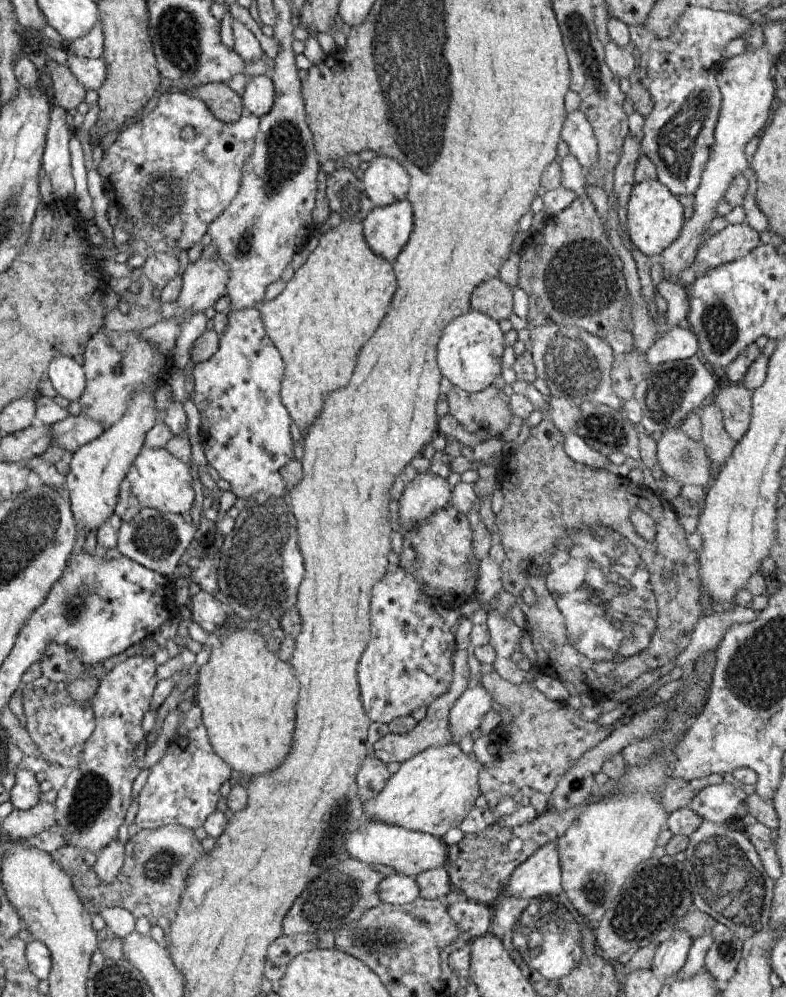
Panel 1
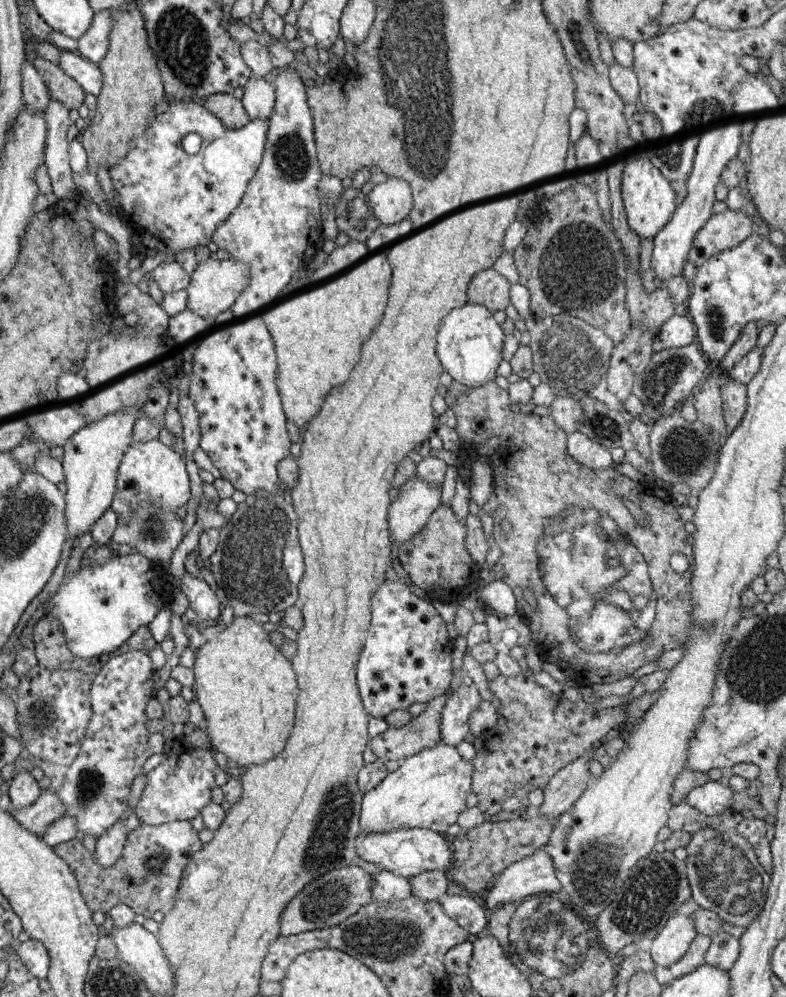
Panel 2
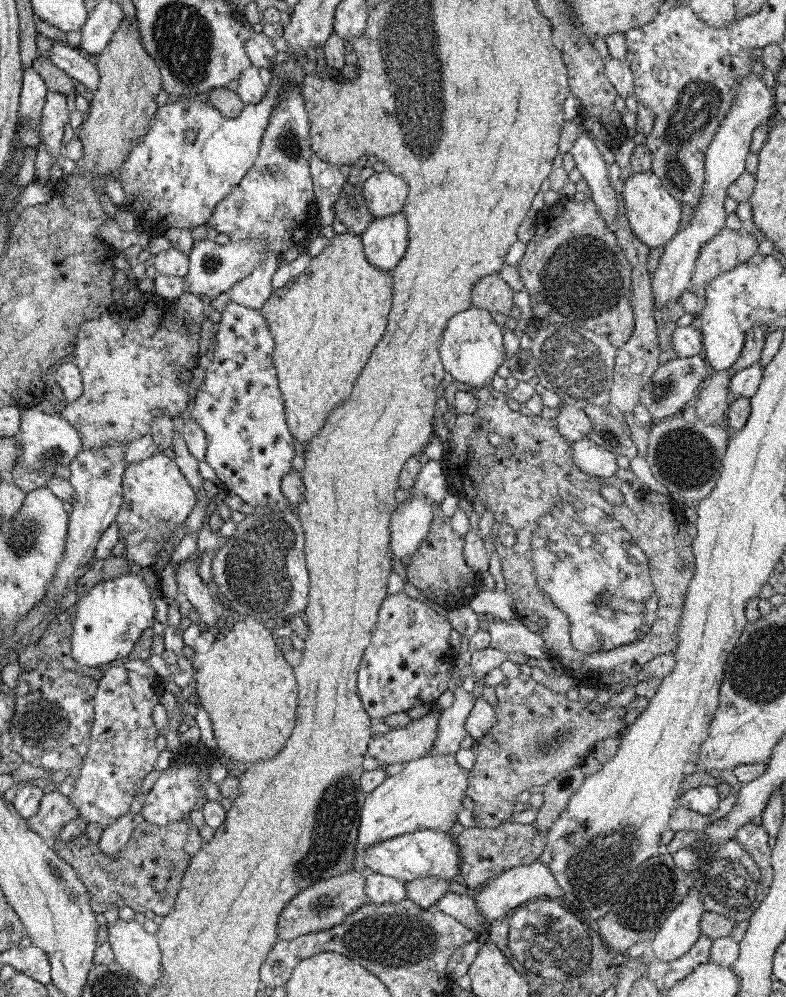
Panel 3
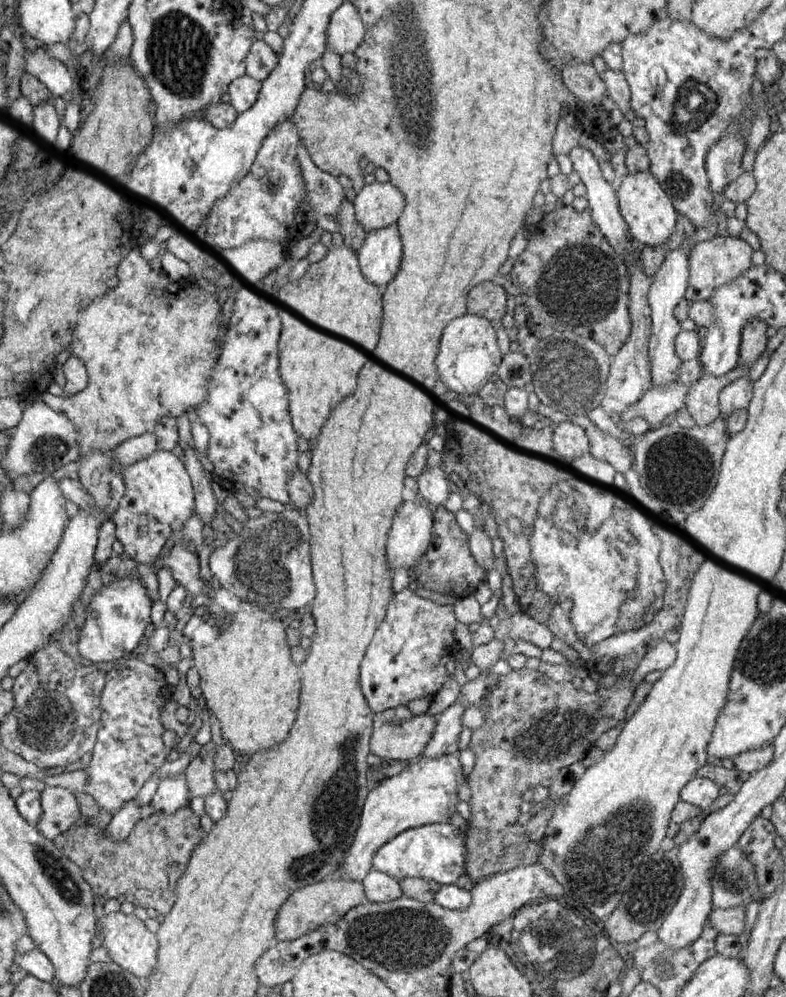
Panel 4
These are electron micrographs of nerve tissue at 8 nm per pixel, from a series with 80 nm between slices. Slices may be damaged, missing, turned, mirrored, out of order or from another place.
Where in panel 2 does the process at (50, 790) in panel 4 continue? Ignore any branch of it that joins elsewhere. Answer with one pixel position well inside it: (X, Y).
(41, 816)

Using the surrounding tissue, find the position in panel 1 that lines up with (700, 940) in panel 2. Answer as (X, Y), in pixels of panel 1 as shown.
(701, 942)

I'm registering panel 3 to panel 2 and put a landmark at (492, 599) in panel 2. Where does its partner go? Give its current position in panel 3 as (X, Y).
(494, 604)

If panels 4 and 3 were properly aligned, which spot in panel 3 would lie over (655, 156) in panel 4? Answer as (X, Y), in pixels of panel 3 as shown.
(658, 150)

